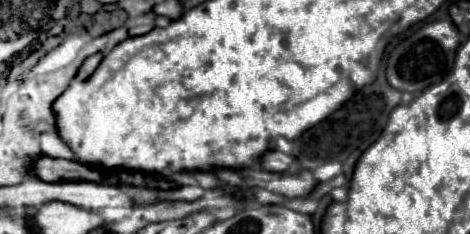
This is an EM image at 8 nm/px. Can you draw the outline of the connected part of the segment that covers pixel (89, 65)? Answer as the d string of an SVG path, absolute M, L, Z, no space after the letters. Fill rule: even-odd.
M98 52L98 54L88 56L88 58L82 62L82 66L80 66L80 70L78 70L76 78L78 78L78 80L86 80L86 78L96 70L96 66L100 64L100 60L102 60L102 54L100 54L100 52Z

